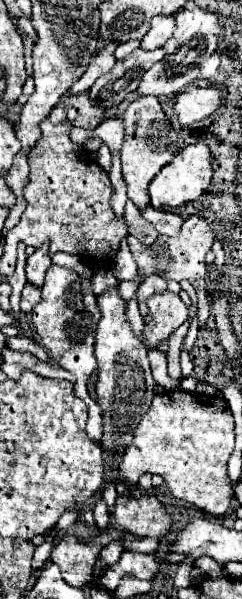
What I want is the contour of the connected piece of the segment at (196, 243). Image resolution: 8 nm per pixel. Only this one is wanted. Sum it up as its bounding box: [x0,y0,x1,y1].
[128,215,214,327]

